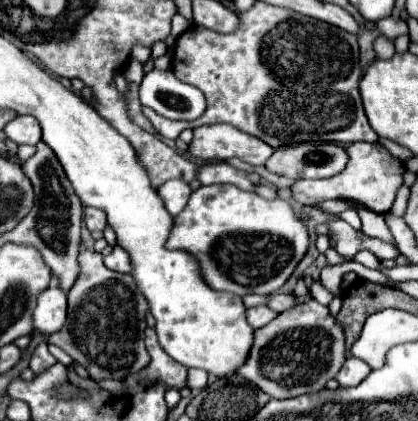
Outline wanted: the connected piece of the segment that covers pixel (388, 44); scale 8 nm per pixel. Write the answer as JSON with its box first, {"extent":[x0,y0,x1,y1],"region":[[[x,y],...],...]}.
{"extent":[374,36,394,60],"region":[[[380,36],[376,42],[374,42],[374,50],[376,50],[376,56],[380,60],[390,60],[394,56],[394,42],[392,40],[386,40],[384,36]]]}

